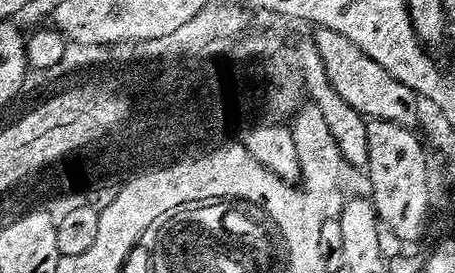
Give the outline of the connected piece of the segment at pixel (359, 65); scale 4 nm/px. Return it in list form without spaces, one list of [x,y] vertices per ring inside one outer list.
[[[317,27],[311,38],[317,46],[319,57],[335,92],[339,93],[347,105],[357,110],[364,117],[386,119],[408,128],[416,128],[419,123],[419,96],[403,81],[391,77],[383,65],[371,61],[359,45],[355,45],[343,33],[335,33],[326,27]]]

